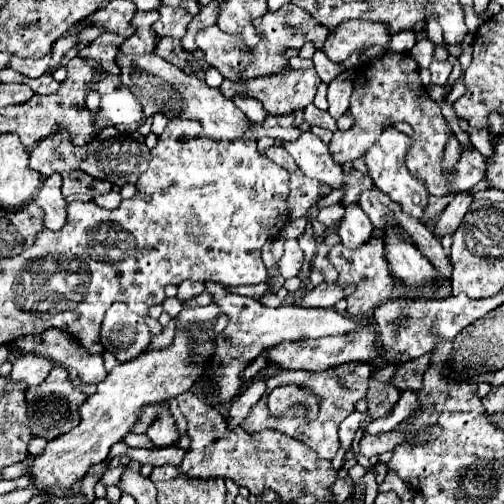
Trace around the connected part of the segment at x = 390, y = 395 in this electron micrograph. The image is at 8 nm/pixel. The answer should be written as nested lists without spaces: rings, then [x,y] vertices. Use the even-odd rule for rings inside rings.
[[[372,378],[370,388],[366,392],[370,420],[378,420],[378,418],[388,416],[392,412],[392,408],[396,406],[398,398],[400,398],[400,392],[392,384],[384,384],[384,382]]]

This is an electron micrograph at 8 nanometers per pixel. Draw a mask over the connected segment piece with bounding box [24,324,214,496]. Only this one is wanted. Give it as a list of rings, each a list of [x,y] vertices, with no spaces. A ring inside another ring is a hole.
[[[192,324],[192,326],[186,326],[186,328],[178,328],[176,336],[174,336],[174,342],[164,348],[164,350],[146,350],[142,352],[136,360],[130,360],[130,362],[124,362],[124,364],[118,364],[100,384],[98,384],[98,390],[96,394],[88,396],[88,400],[80,406],[80,424],[76,428],[72,428],[72,432],[64,434],[64,436],[58,436],[56,440],[50,440],[48,446],[44,448],[42,454],[38,454],[34,458],[34,464],[30,470],[26,470],[24,476],[30,478],[30,488],[36,488],[40,494],[46,494],[46,496],[54,496],[50,492],[46,492],[48,488],[62,488],[64,492],[68,492],[72,488],[74,482],[82,480],[86,476],[86,472],[98,464],[98,462],[104,462],[112,444],[120,442],[132,428],[132,424],[136,422],[136,416],[140,412],[140,408],[144,404],[154,404],[154,402],[160,402],[160,400],[170,400],[170,398],[176,398],[180,396],[182,392],[188,392],[194,382],[202,376],[202,370],[208,362],[208,358],[214,354],[214,340],[212,340],[212,334],[210,334],[210,328],[202,326],[202,324]]]

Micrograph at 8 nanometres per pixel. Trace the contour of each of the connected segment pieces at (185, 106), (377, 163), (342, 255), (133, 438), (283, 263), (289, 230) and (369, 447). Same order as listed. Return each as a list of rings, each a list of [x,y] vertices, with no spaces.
[[[122,52],[116,54],[116,64],[120,68],[120,78],[126,88],[140,100],[144,106],[146,116],[154,116],[156,112],[164,114],[166,118],[186,118],[198,120],[204,132],[216,140],[236,140],[248,132],[250,120],[236,108],[236,104],[222,96],[220,90],[210,88],[204,80],[196,76],[188,76],[180,72],[174,64],[168,64],[156,54],[140,54],[140,56],[124,56]]]
[[[386,126],[384,132],[380,134],[380,138],[366,150],[364,162],[368,166],[368,174],[370,174],[372,182],[376,184],[376,188],[382,190],[384,194],[388,194],[394,202],[402,202],[400,206],[404,208],[404,212],[420,218],[424,214],[426,204],[428,204],[428,190],[406,168],[404,160],[406,160],[406,152],[410,146],[412,146],[410,136],[398,132],[394,126]]]
[[[372,238],[368,244],[362,244],[356,250],[348,250],[341,243],[338,243],[330,250],[328,258],[330,258],[330,262],[334,264],[334,268],[340,274],[340,278],[338,278],[340,284],[356,284],[356,292],[346,300],[350,316],[368,316],[368,314],[374,312],[374,308],[378,308],[380,304],[390,300],[392,288],[394,288],[394,280],[392,280],[392,272],[390,272],[388,260],[384,256],[382,240]]]
[[[130,432],[130,434],[124,438],[124,442],[126,442],[130,448],[158,448],[158,446],[154,446],[154,444],[148,440],[146,434],[134,434],[134,432]]]
[[[286,240],[286,244],[284,244],[284,256],[278,262],[282,278],[296,276],[300,264],[302,264],[302,250],[298,248],[298,242],[296,240]]]
[[[293,218],[289,220],[282,230],[280,230],[280,236],[284,239],[297,238],[305,231],[307,221],[304,218]]]
[[[388,432],[388,434],[382,434],[382,436],[364,434],[364,438],[360,440],[360,454],[366,456],[366,458],[372,458],[372,456],[394,450],[398,442],[402,442],[400,432]]]

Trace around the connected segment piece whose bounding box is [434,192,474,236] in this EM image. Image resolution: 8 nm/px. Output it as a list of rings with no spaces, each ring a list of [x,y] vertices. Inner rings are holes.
[[[456,192],[454,200],[440,214],[440,220],[434,226],[434,234],[436,236],[454,234],[458,230],[464,214],[468,212],[468,208],[470,208],[472,202],[474,202],[474,194],[472,192]]]

